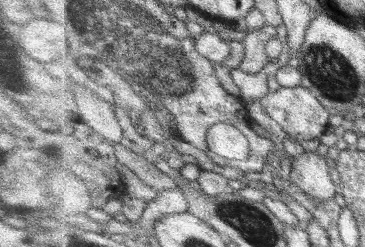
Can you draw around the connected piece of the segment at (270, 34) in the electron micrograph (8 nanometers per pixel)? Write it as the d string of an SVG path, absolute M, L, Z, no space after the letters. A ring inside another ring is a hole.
M267 24L260 32L248 33L244 40L246 44L246 57L240 68L249 74L259 74L259 71L271 65L268 54L269 41L277 36L277 28Z

